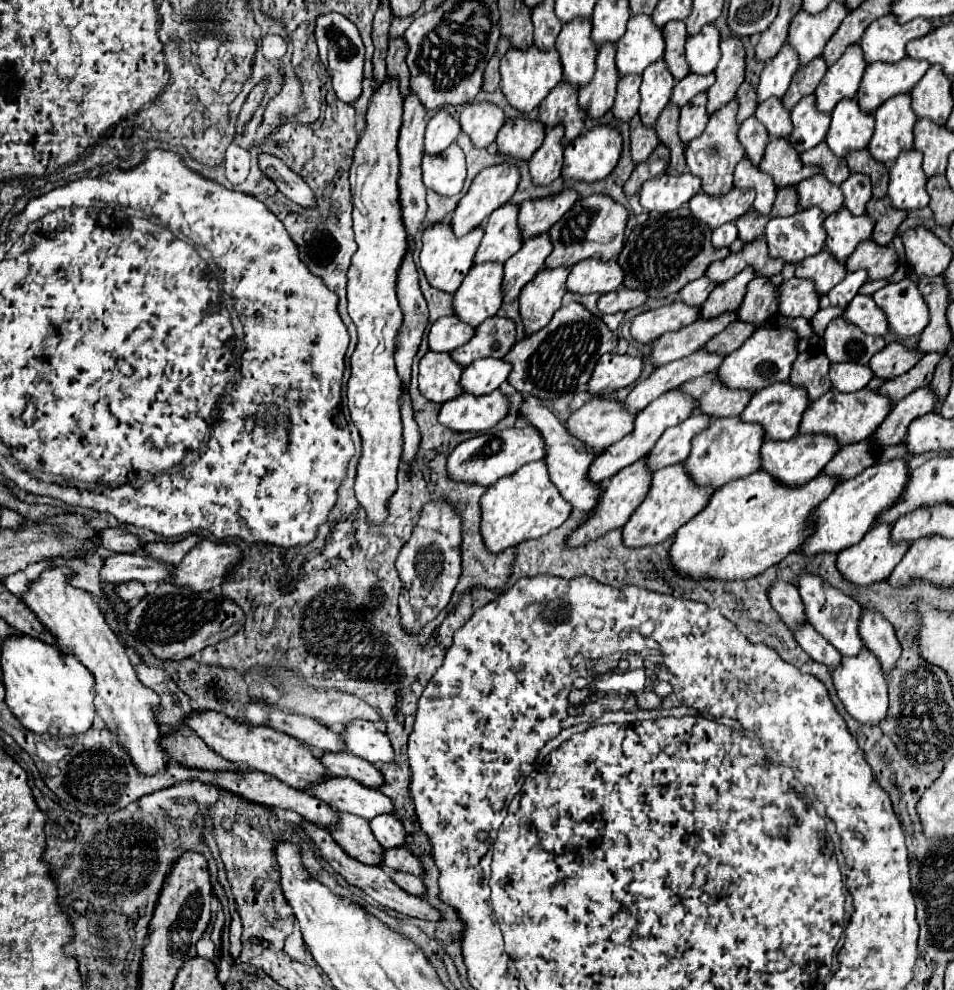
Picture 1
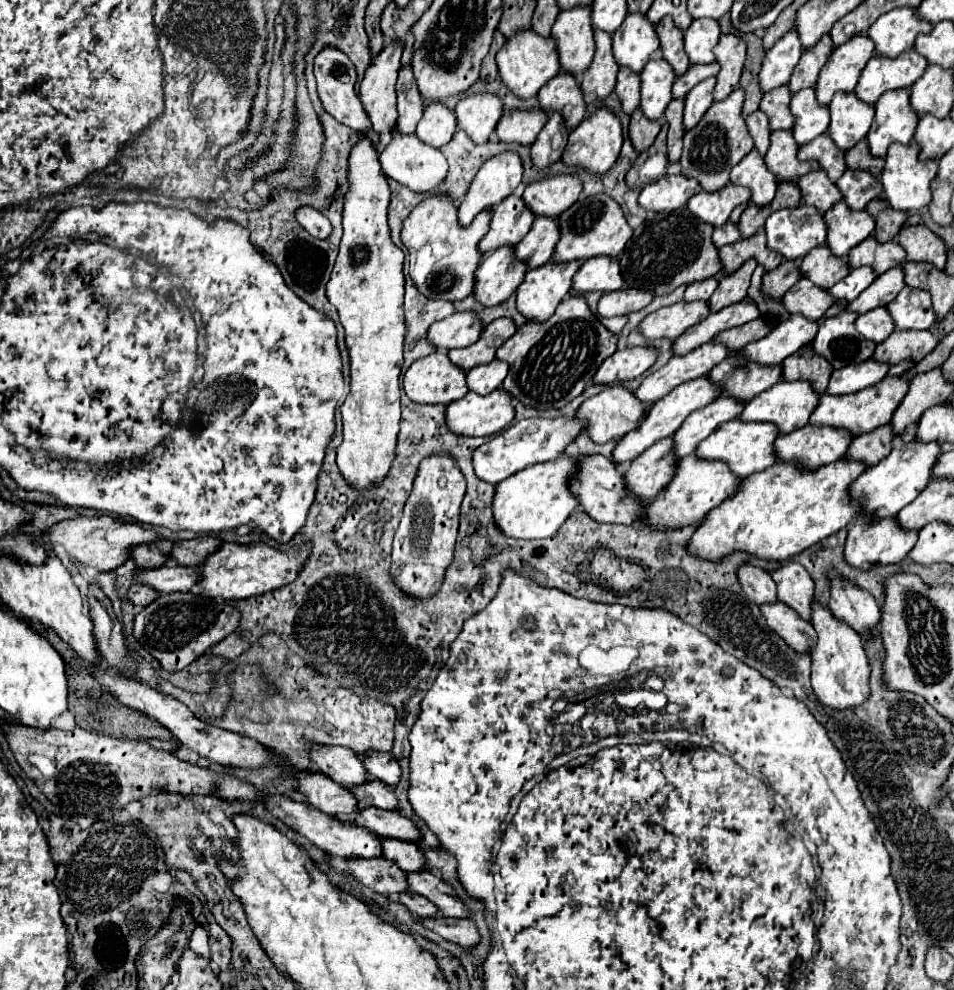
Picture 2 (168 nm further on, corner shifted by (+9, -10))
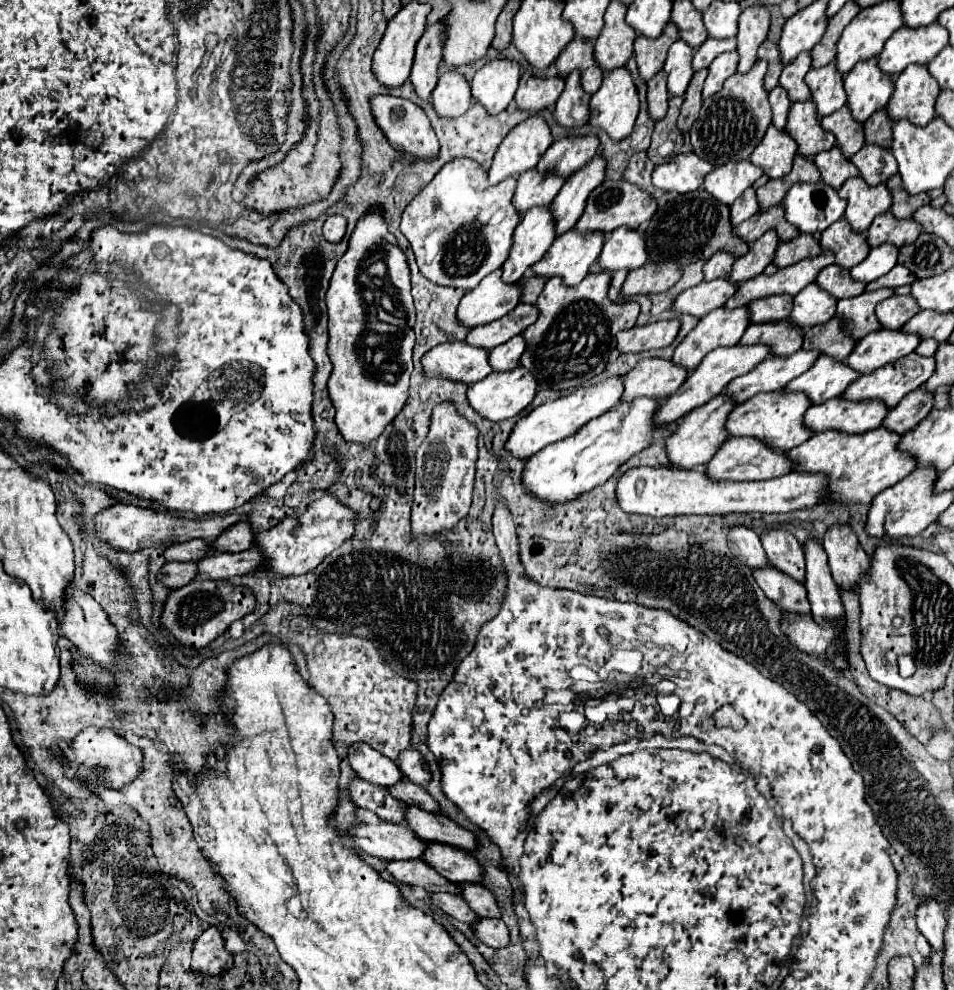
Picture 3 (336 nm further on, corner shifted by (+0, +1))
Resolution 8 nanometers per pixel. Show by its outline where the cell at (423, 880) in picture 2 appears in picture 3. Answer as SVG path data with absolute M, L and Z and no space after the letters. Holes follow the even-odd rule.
M457 884L461 890L461 896L465 898L467 906L479 916L479 918L499 918L499 908L495 902L495 896L483 888L483 884Z

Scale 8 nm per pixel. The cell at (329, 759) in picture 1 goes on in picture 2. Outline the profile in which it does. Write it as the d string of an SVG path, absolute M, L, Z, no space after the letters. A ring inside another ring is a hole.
M368 781L360 787L352 787L350 789L356 799L360 801L362 807L380 807L380 809L398 809L398 799L392 791L392 787L388 787L382 781Z

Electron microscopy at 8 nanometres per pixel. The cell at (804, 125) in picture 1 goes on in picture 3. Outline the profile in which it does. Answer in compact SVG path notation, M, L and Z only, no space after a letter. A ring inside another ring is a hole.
M835 62L827 64L825 68L809 70L805 82L811 90L811 100L817 106L817 118L825 118L839 108L845 106L845 90L843 90L843 76L837 72Z

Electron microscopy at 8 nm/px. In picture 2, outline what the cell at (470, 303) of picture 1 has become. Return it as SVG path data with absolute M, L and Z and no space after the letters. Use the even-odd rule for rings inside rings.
M500 247L500 251L492 251L492 255L486 255L476 271L476 299L486 307L504 303L518 289L526 271L528 263L524 265L524 261L514 255L514 247Z

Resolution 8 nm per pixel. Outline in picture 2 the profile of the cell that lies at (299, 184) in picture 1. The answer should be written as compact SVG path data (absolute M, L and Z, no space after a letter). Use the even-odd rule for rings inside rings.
M300 207L296 211L296 219L316 239L328 239L328 233L332 233L330 221L312 207Z

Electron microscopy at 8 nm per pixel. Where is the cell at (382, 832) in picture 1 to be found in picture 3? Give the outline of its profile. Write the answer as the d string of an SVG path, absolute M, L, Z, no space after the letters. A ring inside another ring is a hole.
M425 842L421 860L427 866L433 866L443 878L453 882L481 882L481 868L477 860L455 846L441 842Z

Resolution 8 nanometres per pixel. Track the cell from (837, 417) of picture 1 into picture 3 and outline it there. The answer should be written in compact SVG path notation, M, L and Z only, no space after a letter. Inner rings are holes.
M917 353L911 354L887 364L883 368L879 368L877 372L869 374L869 376L859 376L857 380L853 380L849 384L849 388L839 396L843 400L853 400L853 402L863 402L863 400L881 400L887 408L895 408L897 402L907 396L909 392L913 392L915 388L919 388L923 382L927 382L927 378L935 372L935 358L917 356Z

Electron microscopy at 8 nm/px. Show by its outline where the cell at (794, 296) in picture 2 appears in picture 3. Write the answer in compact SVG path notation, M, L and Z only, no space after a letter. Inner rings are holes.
M835 264L831 266L825 266L821 272L819 272L819 278L815 282L819 288L827 290L833 298L841 300L841 298L851 298L851 296L859 296L863 290L865 290L865 284L861 282L855 282L851 276L849 276L849 270L845 268L837 268Z

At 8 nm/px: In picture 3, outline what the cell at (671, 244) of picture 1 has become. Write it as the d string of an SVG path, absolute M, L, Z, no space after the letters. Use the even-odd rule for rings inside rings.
M703 188L681 194L667 202L647 224L641 226L641 232L647 238L647 254L651 262L675 262L679 268L685 268L697 260L709 260L715 252L729 252L739 258L749 248L743 240L733 236L733 228L729 224L729 206L709 196L709 192Z

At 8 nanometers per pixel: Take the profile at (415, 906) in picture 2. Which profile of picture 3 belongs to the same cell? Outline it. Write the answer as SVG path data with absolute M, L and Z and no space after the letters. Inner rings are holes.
M435 892L435 894L431 894L431 906L465 924L473 924L477 920L477 916L471 912L471 908L465 904L465 900L459 894Z

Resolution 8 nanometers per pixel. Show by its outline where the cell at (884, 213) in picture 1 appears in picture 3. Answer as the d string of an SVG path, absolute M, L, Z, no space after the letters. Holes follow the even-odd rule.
M891 176L887 180L887 188L893 196L893 204L891 204L891 214L901 220L901 218L911 218L913 212L925 204L931 202L931 198L927 194L921 196L905 196L905 190L901 188L901 176Z

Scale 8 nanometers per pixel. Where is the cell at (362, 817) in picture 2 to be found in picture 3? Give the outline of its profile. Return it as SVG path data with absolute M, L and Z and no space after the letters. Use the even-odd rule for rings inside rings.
M407 806L405 810L405 824L421 838L421 840L433 840L441 844L451 844L459 846L463 850L473 850L475 848L475 836L451 822L443 814L435 812L423 812L421 808Z

